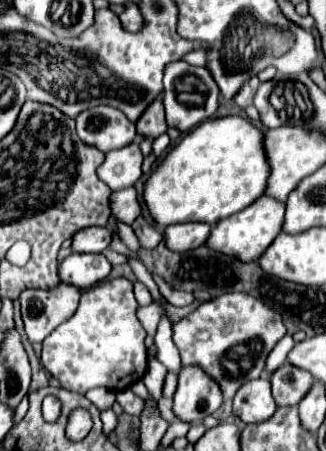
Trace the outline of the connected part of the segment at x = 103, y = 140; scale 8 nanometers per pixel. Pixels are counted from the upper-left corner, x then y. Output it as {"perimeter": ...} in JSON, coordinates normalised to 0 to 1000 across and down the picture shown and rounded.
{"perimeter":[[[291,235],[236,257],[236,297],[261,319],[328,341],[402,319],[420,288],[371,244],[340,235]]]}

